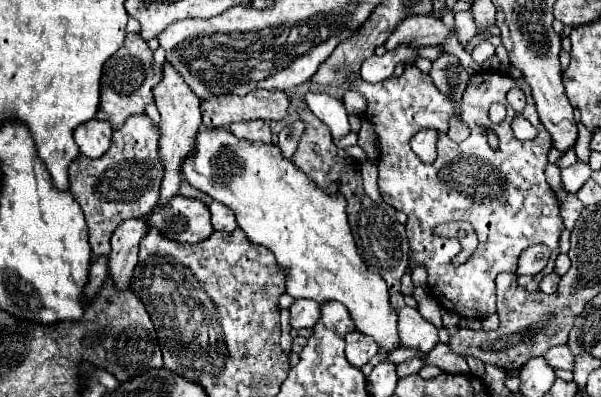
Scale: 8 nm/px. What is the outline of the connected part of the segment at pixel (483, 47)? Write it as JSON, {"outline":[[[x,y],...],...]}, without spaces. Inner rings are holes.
{"outline":[[[481,42],[479,46],[475,46],[475,48],[473,48],[471,56],[473,56],[475,64],[477,64],[477,66],[481,66],[481,64],[483,64],[483,62],[487,62],[491,56],[495,56],[495,46],[493,46],[493,44],[489,44],[489,42]]]}

